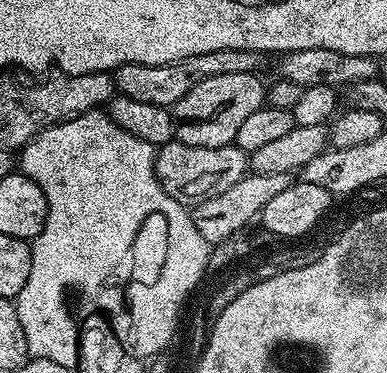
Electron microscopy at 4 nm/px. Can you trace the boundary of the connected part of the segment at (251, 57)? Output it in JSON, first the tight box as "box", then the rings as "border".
{"box":[113,47,263,107],"border":[[[224,47],[220,51],[204,51],[204,55],[192,55],[184,59],[176,59],[159,65],[148,63],[128,63],[113,70],[114,88],[119,94],[128,99],[143,103],[152,103],[173,107],[196,83],[204,83],[204,79],[212,79],[212,75],[244,75],[258,73],[261,70],[263,54],[255,49],[237,49]]]}

